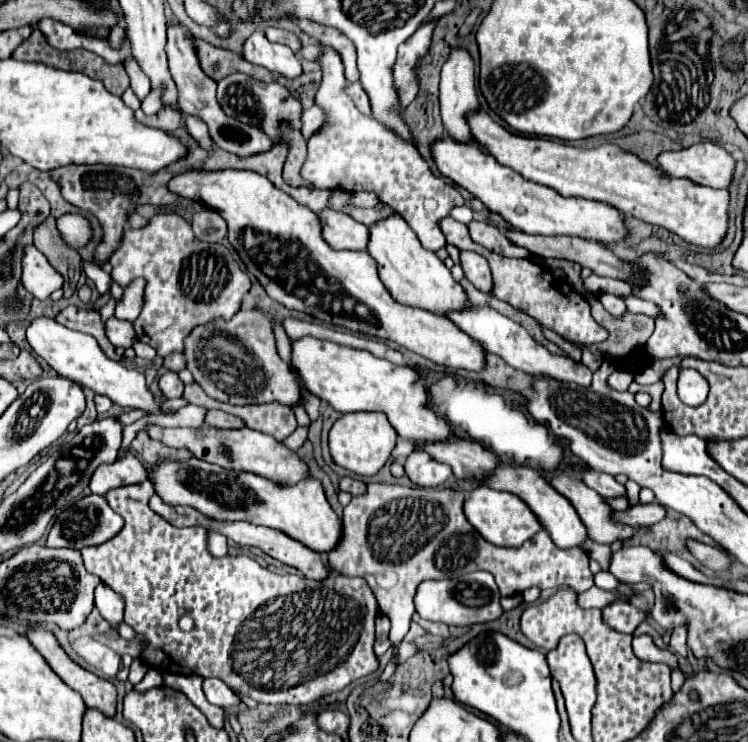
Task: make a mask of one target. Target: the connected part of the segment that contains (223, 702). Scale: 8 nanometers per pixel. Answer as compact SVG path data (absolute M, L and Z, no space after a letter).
M206 677L202 683L204 695L212 705L218 705L222 709L230 709L234 705L238 705L238 697L230 691L230 687L226 687L226 683L222 683L222 679L218 677Z

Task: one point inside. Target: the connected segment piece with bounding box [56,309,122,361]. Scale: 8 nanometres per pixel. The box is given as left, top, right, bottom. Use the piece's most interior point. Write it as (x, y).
(84, 320)

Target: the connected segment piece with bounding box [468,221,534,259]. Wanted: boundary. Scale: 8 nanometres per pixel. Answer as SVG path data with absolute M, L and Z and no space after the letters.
M472 221L468 225L468 229L470 229L470 235L472 235L472 239L476 243L484 245L486 249L494 249L494 253L500 253L500 255L506 255L506 257L528 257L528 259L534 259L530 255L530 251L526 251L526 249L510 243L504 237L504 233L498 227L494 227L494 225Z

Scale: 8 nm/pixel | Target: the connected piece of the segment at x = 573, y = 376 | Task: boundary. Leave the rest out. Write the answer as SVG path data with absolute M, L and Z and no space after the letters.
M466 305L466 309L460 311L450 311L446 313L446 317L450 321L454 321L466 335L470 335L474 341L482 343L482 347L486 347L488 353L494 353L498 357L502 357L508 365L522 369L530 375L546 375L558 381L574 381L578 385L588 387L592 381L592 371L584 365L584 363L576 363L566 355L552 355L546 347L538 345L522 325L518 325L516 321L512 321L510 317L494 311L492 307L476 307L476 305Z

